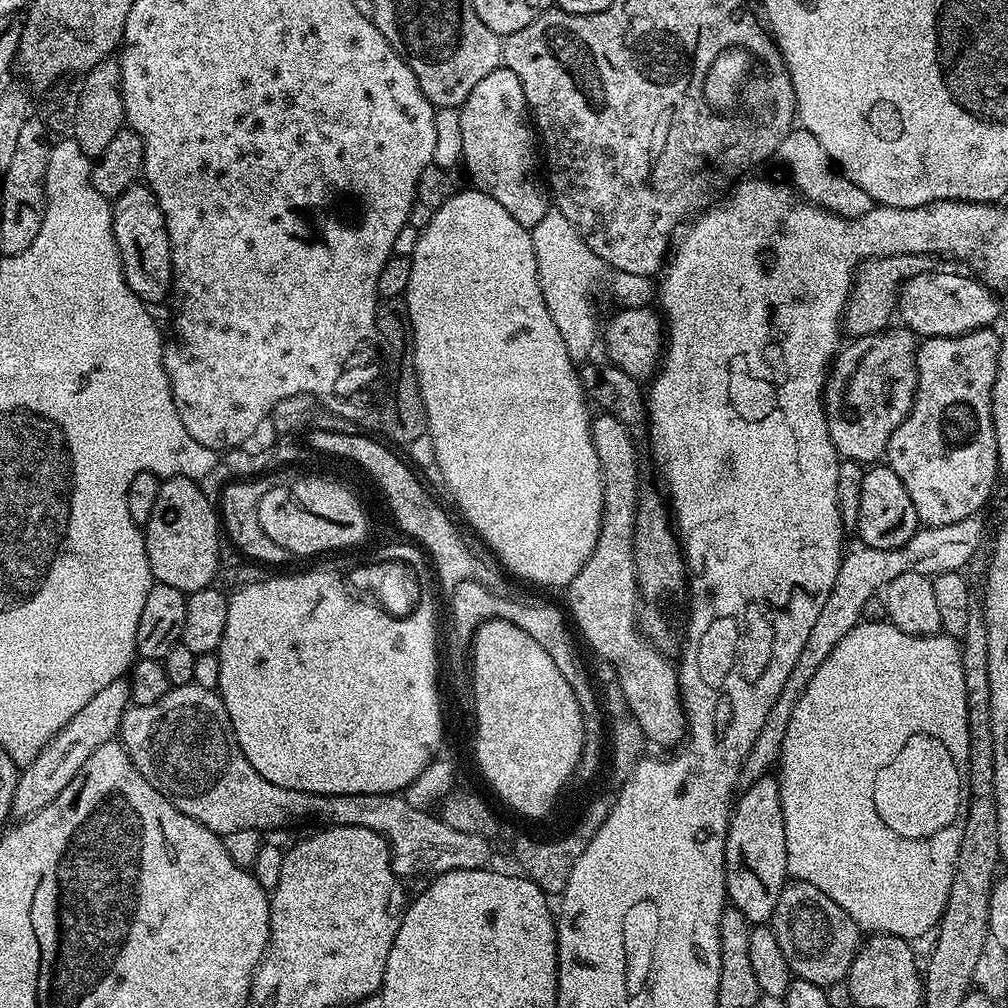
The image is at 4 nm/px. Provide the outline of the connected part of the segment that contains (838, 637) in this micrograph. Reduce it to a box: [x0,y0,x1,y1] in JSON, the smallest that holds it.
[740,515,984,784]

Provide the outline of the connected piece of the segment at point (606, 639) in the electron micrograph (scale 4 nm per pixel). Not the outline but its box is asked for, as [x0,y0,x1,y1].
[566,414,686,750]

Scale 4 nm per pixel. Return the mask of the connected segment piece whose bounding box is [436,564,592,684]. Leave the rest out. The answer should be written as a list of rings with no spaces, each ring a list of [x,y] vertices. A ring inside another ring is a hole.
[[[452,564],[439,566],[436,576],[439,585],[441,582],[445,594],[449,596],[448,618],[445,624],[443,621],[440,638],[442,648],[471,649],[475,633],[484,622],[504,620],[525,630],[534,642],[542,646],[566,682],[572,682],[572,672],[580,672],[580,676],[585,676],[585,683],[592,680],[586,662],[582,660],[576,646],[575,633],[570,632],[569,621],[562,608],[560,610],[532,594],[523,594],[523,589],[519,585],[515,585],[512,592],[508,592],[508,588],[496,588],[496,584],[480,584],[480,580],[473,582],[472,576],[464,576],[464,580],[452,580]],[[564,656],[568,656],[568,664],[572,664],[572,668],[560,668],[560,664],[564,664]]]

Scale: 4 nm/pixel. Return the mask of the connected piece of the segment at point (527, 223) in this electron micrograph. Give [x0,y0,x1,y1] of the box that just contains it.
[458,67,550,230]

